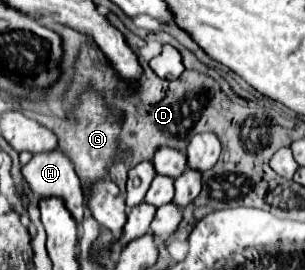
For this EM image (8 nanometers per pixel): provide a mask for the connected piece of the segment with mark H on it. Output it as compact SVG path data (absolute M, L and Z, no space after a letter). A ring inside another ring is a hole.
M61 151L35 153L33 159L23 165L23 175L29 187L39 193L39 197L57 195L63 197L67 209L77 223L83 219L83 189L73 161Z

